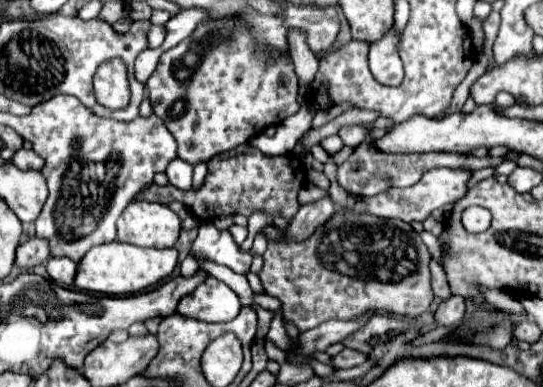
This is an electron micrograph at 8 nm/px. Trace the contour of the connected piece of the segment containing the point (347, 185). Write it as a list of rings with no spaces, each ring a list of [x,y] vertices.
[[[360,143],[356,147],[356,151],[338,167],[338,185],[342,189],[346,189],[348,193],[354,193],[354,195],[364,195],[364,197],[372,197],[372,195],[378,195],[386,189],[392,189],[392,187],[410,187],[414,185],[422,173],[430,171],[430,169],[436,169],[436,167],[462,167],[462,169],[484,169],[484,167],[496,167],[500,165],[502,159],[494,159],[494,157],[484,157],[484,159],[478,159],[478,157],[472,157],[472,155],[462,155],[462,153],[422,153],[422,155],[386,155],[386,153],[380,153],[376,149],[370,147],[370,143]]]

